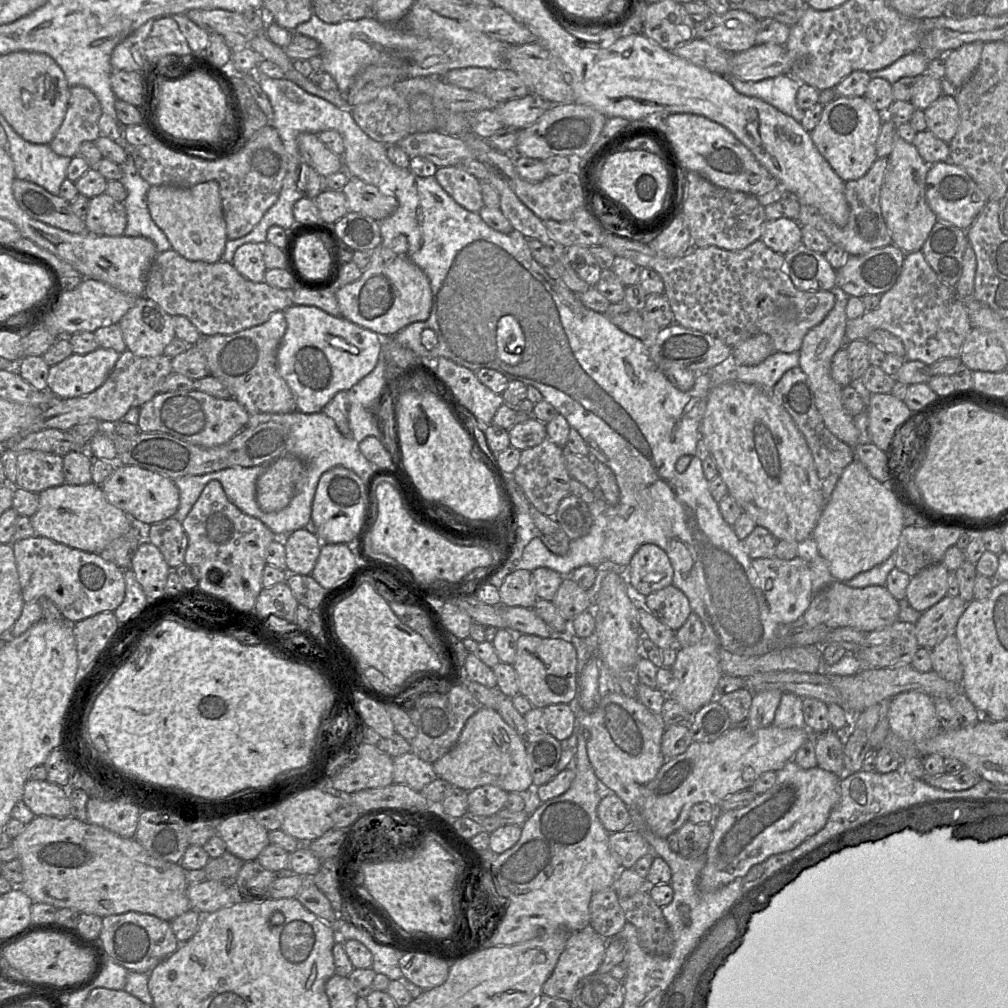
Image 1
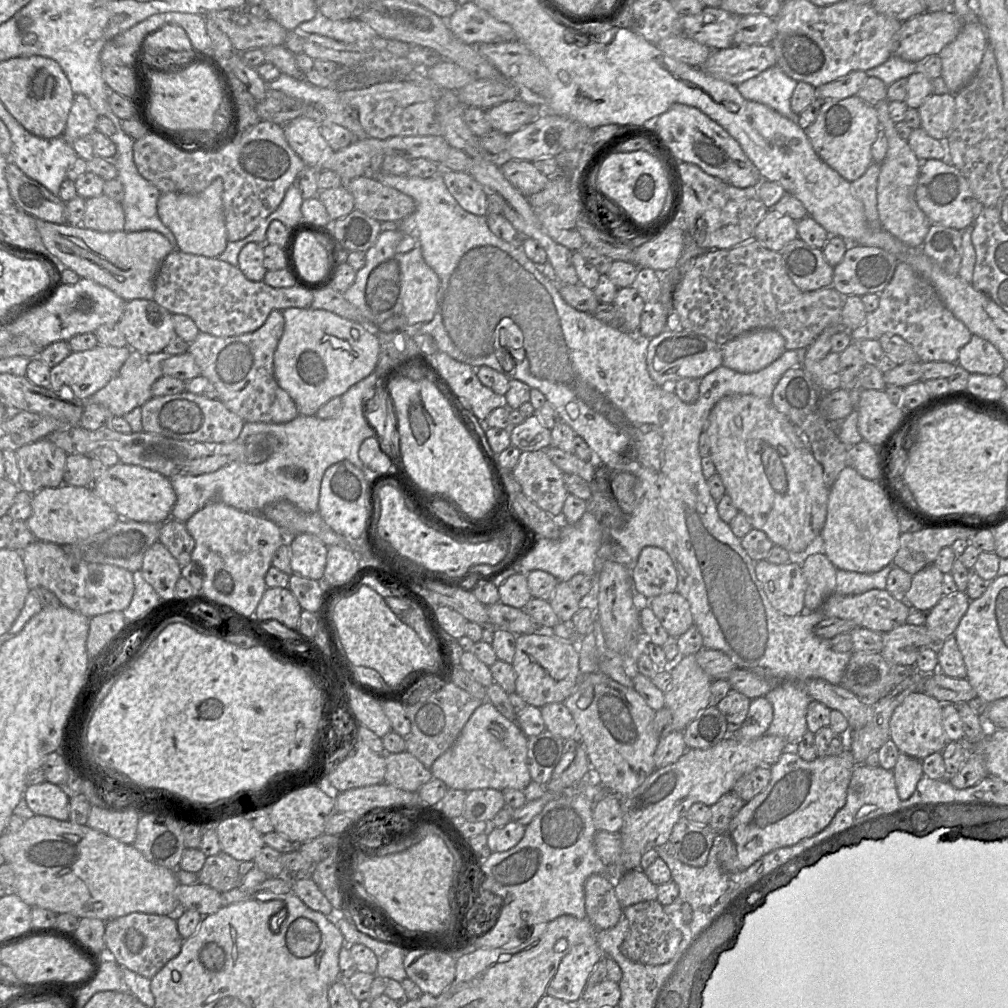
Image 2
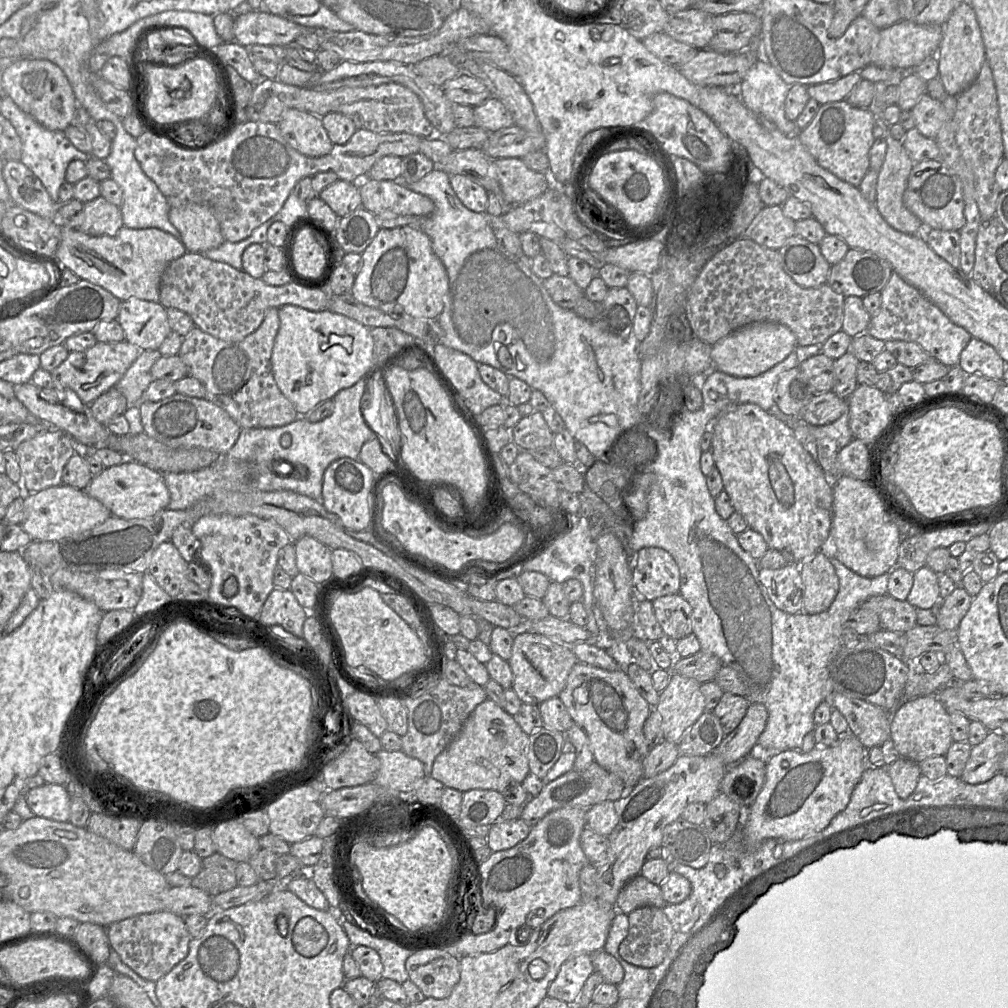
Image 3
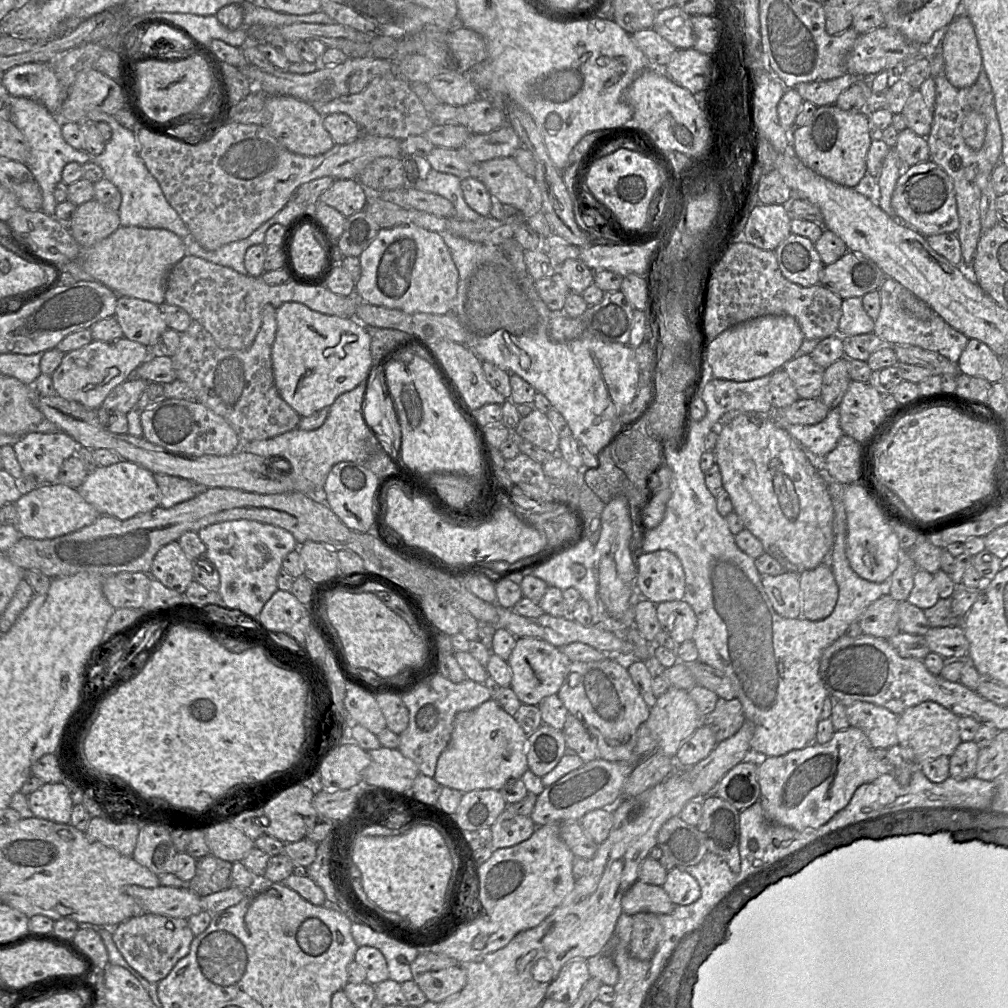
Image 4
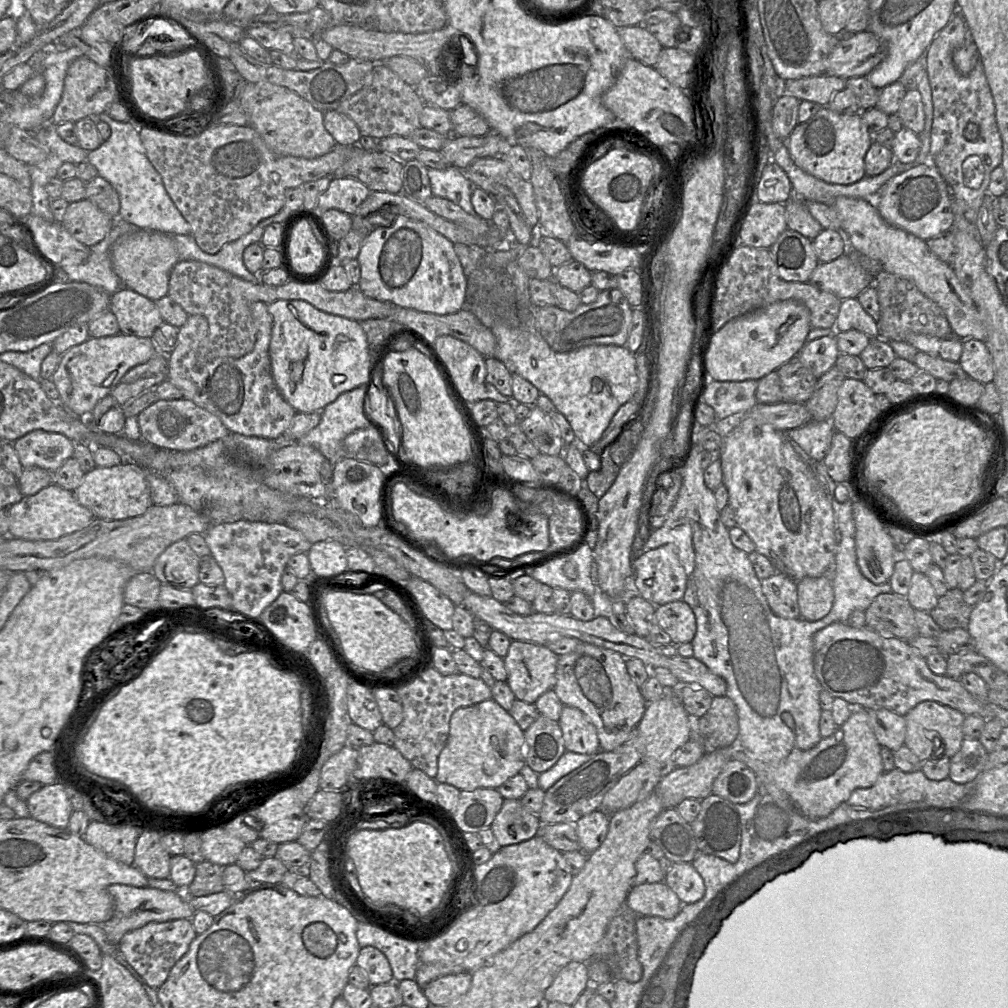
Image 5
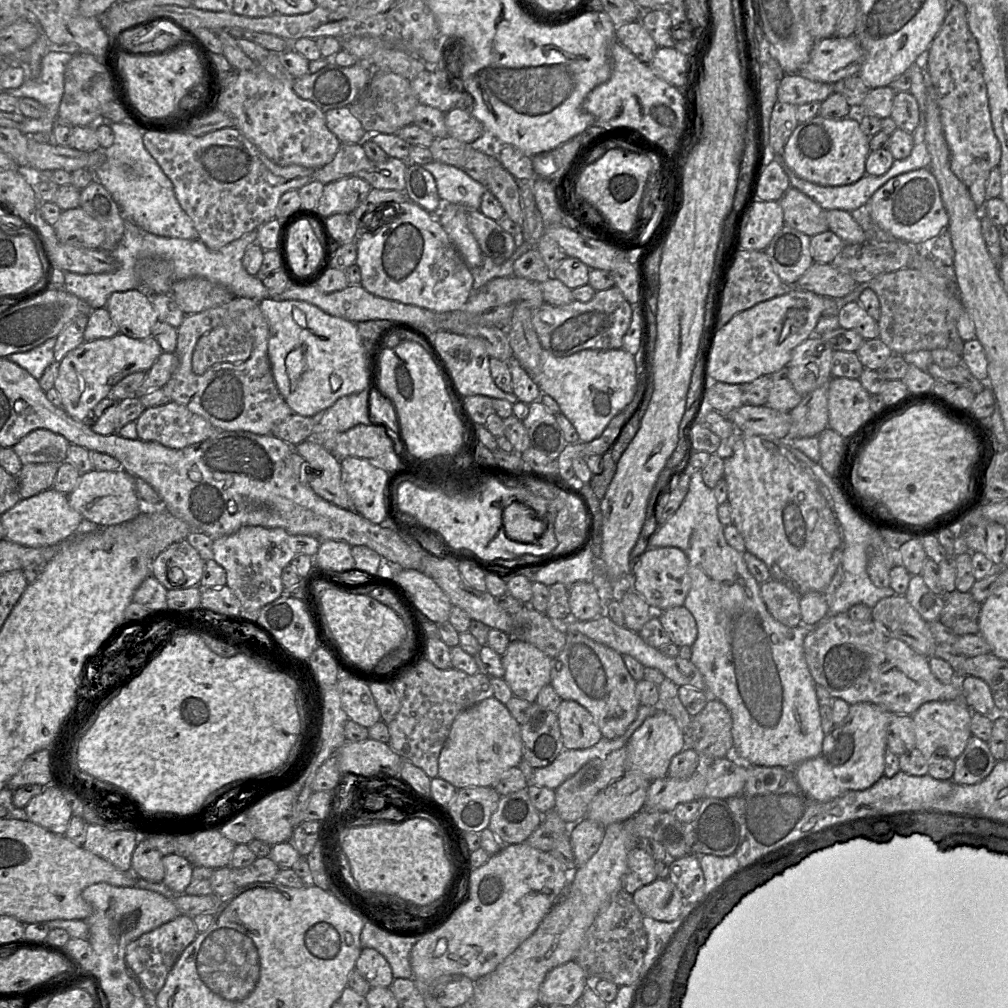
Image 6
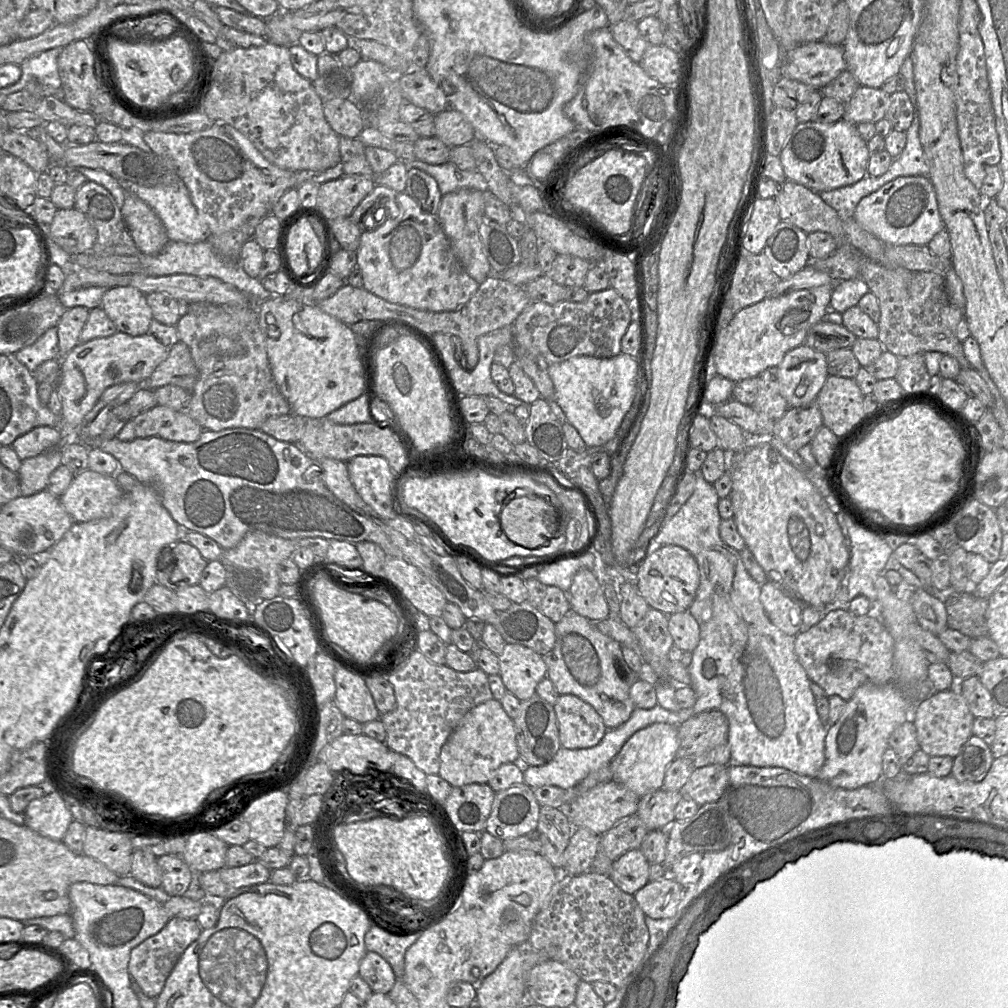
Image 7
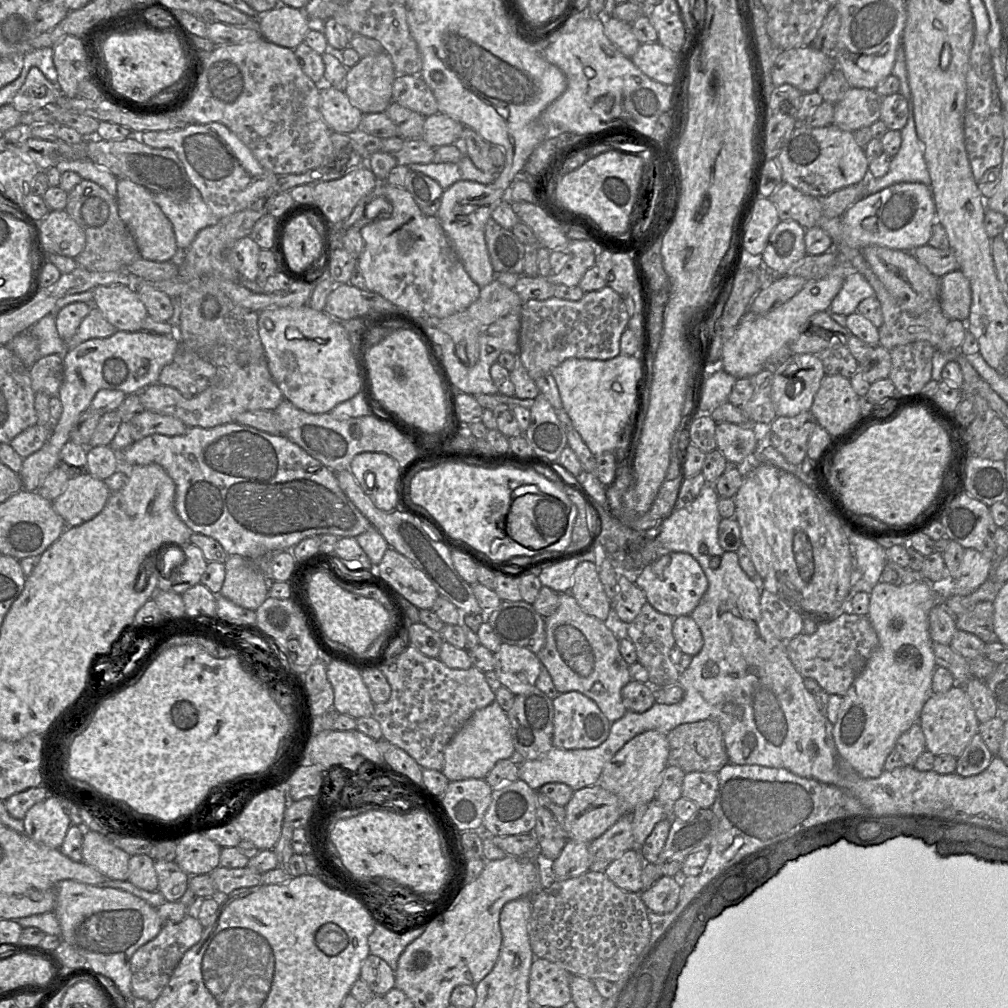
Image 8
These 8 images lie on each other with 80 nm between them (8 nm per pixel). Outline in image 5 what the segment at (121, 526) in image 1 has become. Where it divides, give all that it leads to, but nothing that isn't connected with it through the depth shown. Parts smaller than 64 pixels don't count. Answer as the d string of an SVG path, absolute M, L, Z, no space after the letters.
M54 482L31 496L8 507L9 536L24 540L56 540L86 527L93 519L92 512L81 505L73 491L66 490Z

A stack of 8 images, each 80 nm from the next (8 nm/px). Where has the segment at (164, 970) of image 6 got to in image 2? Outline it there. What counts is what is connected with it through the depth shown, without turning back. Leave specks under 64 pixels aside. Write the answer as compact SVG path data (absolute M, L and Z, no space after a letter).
M133 912L106 921L104 939L105 956L112 958L120 967L125 967L149 979L180 953L184 940L178 931L175 915L142 912Z

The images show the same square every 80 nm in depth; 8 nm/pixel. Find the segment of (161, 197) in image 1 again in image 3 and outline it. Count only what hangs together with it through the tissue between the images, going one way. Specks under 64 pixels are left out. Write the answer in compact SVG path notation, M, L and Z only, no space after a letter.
M187 203L171 207L168 217L179 231L187 252L203 253L217 248L225 241L219 222L208 206Z

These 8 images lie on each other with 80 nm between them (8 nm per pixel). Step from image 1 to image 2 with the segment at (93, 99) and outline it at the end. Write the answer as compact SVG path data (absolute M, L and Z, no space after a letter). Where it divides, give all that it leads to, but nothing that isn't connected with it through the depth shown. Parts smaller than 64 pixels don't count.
M83 94L75 95L62 136L68 143L78 138L89 137L96 130L98 118L99 115L88 98Z

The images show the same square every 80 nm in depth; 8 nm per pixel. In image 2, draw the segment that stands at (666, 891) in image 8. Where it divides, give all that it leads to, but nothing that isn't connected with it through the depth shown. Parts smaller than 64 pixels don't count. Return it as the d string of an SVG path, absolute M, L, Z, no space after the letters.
M640 869L622 872L620 875L611 873L610 877L615 881L615 893L622 909L657 899L657 886Z

